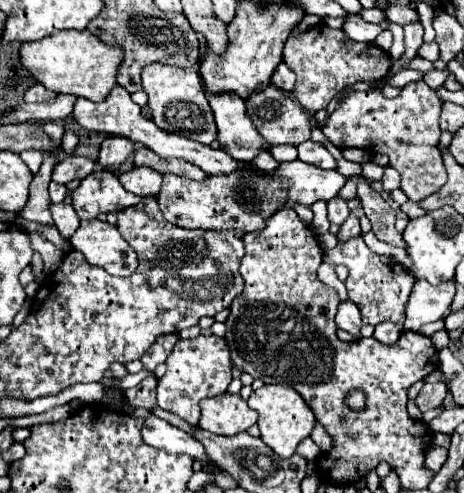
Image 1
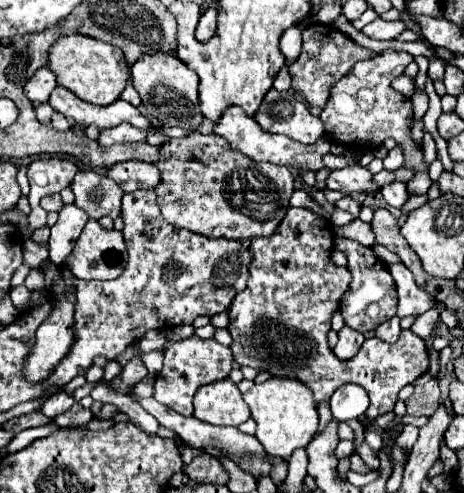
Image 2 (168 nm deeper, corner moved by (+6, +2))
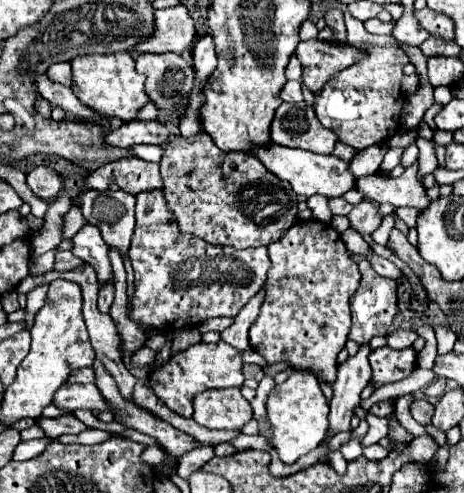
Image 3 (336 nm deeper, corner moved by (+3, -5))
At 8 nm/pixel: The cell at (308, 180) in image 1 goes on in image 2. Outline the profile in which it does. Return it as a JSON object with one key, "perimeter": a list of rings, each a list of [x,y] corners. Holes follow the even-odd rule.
{"perimeter":[[[355,164],[355,166],[347,166],[341,170],[333,170],[327,178],[327,188],[331,190],[341,190],[345,194],[375,194],[381,192],[381,186],[373,182],[373,174]]]}

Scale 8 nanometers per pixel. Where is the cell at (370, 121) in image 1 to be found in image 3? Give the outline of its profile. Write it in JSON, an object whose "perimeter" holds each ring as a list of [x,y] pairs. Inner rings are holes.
{"perimeter":[[[360,47],[368,51],[368,57],[340,71],[336,79],[326,83],[324,91],[316,95],[314,107],[318,121],[332,129],[342,143],[354,147],[356,151],[386,143],[390,135],[398,133],[404,105],[400,91],[400,81],[404,77],[402,69],[406,63],[410,63],[408,55],[400,47]]]}

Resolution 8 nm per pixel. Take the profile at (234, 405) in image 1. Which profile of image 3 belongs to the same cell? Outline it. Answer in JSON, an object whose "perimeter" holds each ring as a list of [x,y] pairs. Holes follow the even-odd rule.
{"perimeter":[[[238,387],[212,389],[194,397],[194,421],[208,429],[240,431],[252,419],[252,407]]]}

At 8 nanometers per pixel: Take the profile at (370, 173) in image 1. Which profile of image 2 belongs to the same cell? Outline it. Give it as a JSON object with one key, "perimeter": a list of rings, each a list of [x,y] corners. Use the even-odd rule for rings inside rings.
{"perimeter":[[[395,146],[395,148],[389,152],[389,156],[383,160],[383,164],[385,164],[387,170],[397,170],[397,168],[403,166],[403,160],[405,160],[403,148],[401,148],[401,146]]]}

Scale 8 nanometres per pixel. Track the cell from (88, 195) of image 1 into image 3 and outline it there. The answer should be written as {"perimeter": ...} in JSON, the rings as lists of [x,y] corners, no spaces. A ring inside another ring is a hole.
{"perimeter":[[[122,189],[80,193],[80,209],[86,221],[96,225],[104,241],[120,253],[128,251],[134,233],[134,203],[136,197]]]}

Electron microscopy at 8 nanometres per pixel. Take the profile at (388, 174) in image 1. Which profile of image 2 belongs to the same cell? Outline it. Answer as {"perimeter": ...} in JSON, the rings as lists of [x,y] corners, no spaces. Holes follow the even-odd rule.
{"perimeter":[[[393,182],[393,184],[385,186],[385,188],[381,190],[381,194],[383,194],[383,198],[387,200],[387,204],[393,206],[393,208],[403,208],[403,204],[409,200],[407,184],[403,184],[403,182]]]}

